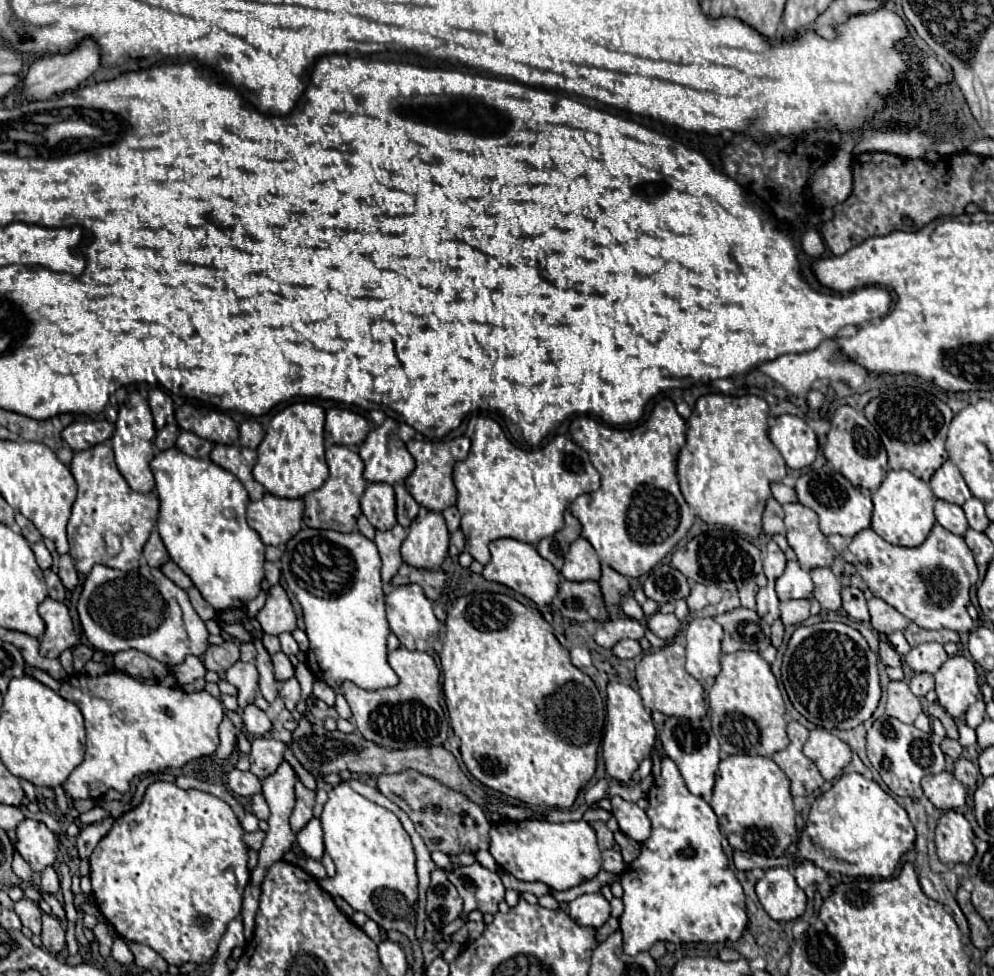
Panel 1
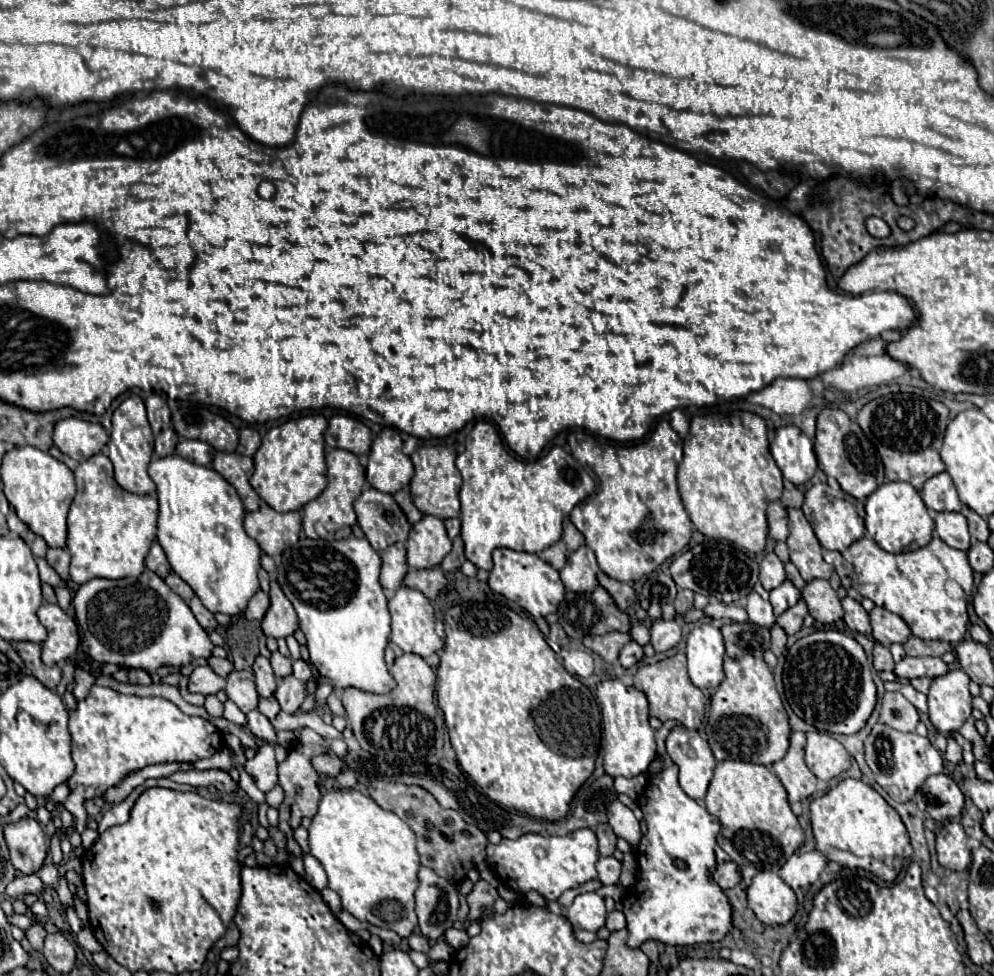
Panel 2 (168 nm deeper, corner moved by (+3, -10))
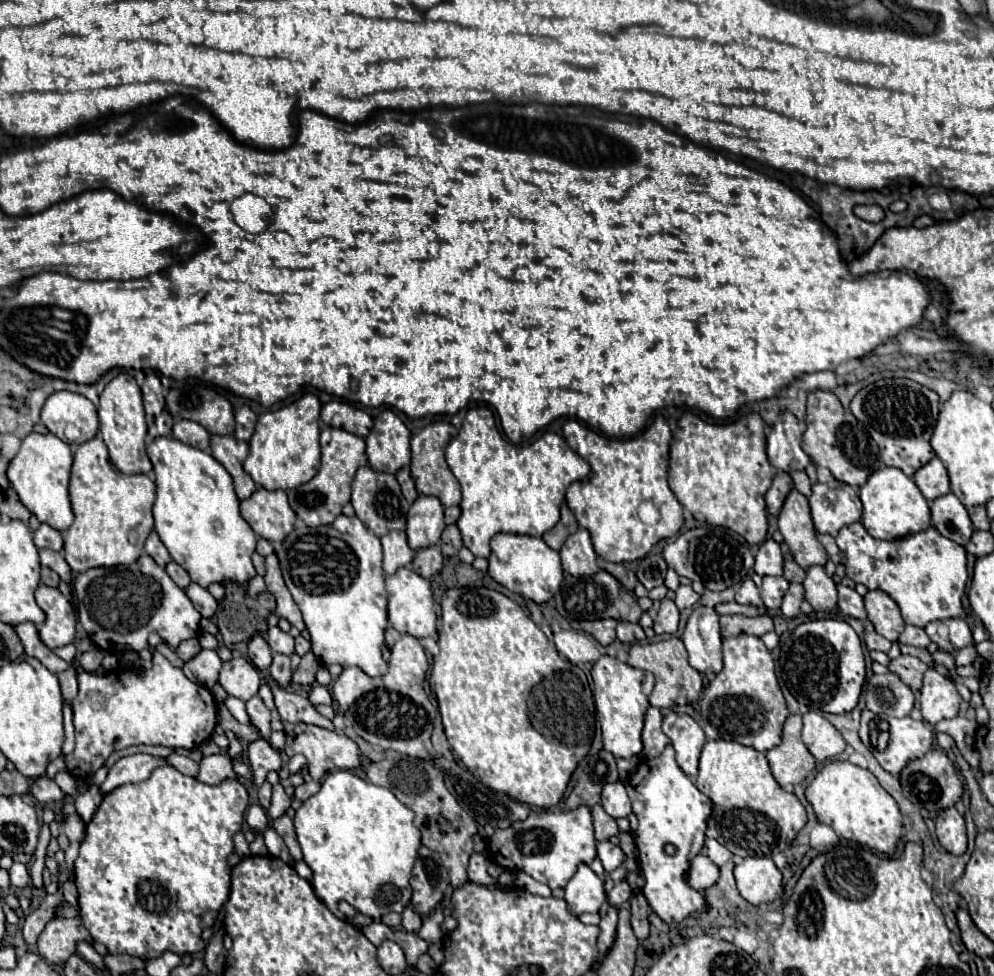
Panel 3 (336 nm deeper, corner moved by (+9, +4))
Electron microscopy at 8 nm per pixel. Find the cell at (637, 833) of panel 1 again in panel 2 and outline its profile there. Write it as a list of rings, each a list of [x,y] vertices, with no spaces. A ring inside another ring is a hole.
[[[619,800],[611,802],[607,808],[607,816],[609,816],[609,826],[613,828],[613,832],[619,838],[627,840],[633,848],[639,846],[639,842],[641,842],[639,820],[635,818],[635,814],[625,804],[621,804]]]

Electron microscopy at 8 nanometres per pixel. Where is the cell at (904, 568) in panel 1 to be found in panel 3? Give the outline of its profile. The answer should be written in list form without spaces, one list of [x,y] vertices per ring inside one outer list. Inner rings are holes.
[[[861,522],[843,526],[837,534],[837,546],[845,556],[847,576],[865,584],[869,590],[887,592],[901,608],[907,624],[925,628],[933,620],[957,618],[963,614],[961,598],[969,580],[967,552],[957,542],[937,534],[933,526],[899,540],[883,542],[869,536]]]

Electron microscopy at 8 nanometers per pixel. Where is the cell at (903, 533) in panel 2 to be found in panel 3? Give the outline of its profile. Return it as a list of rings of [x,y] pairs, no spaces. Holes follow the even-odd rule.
[[[881,466],[879,470],[875,470],[869,476],[869,480],[865,482],[865,486],[861,486],[859,498],[863,502],[861,522],[863,522],[865,530],[877,540],[895,540],[895,538],[901,538],[907,534],[921,532],[931,524],[929,506],[921,494],[921,490],[917,488],[917,484],[911,478],[907,478],[897,468]]]

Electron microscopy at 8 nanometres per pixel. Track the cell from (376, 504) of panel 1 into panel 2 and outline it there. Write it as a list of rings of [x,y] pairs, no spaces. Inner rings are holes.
[[[367,488],[355,500],[353,508],[365,538],[377,552],[383,552],[395,542],[407,540],[411,526],[391,494]]]

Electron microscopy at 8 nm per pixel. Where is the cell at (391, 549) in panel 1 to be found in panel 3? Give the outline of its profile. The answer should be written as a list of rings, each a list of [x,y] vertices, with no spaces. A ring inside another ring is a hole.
[[[391,530],[381,538],[383,544],[383,570],[385,574],[395,574],[401,566],[411,564],[415,552],[407,544],[405,530]]]

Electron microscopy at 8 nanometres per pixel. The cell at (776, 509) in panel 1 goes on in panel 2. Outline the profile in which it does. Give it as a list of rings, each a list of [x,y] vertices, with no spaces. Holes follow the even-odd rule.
[[[771,502],[767,508],[767,522],[769,522],[769,536],[775,540],[787,540],[787,512],[779,502]]]

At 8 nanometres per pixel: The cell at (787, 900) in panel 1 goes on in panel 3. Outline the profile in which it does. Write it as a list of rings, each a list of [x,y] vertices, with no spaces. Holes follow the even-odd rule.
[[[745,858],[735,866],[735,882],[739,894],[755,904],[769,904],[781,892],[781,872],[771,858]]]

